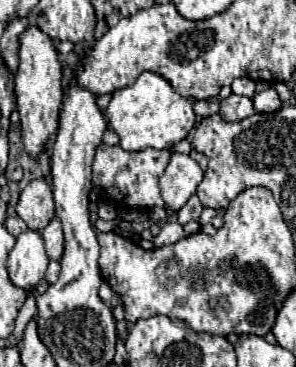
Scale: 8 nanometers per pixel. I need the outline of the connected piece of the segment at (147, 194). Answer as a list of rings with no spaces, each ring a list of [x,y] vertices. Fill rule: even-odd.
[[[98,145],[94,165],[92,165],[92,183],[100,187],[108,201],[114,203],[120,211],[124,209],[152,209],[156,205],[166,207],[166,203],[160,197],[158,189],[158,179],[162,171],[166,169],[170,161],[170,151],[156,151],[156,149],[144,149],[144,151],[124,151],[120,145],[108,147],[108,145]]]

